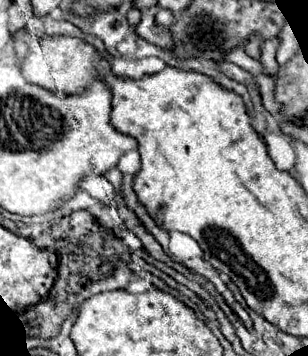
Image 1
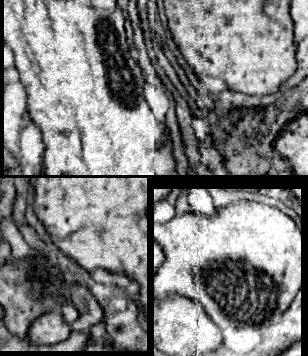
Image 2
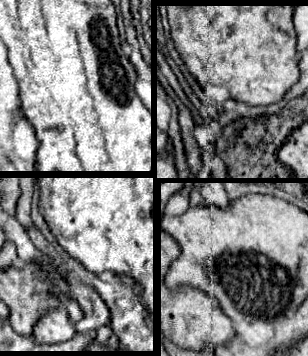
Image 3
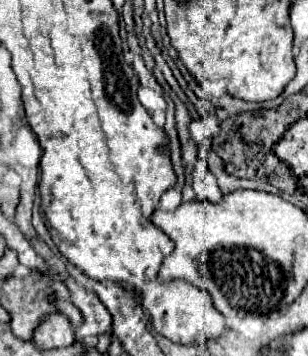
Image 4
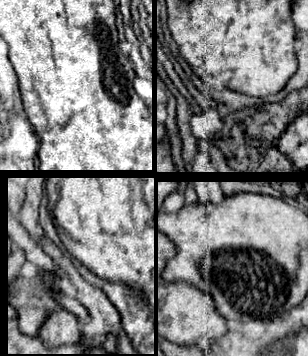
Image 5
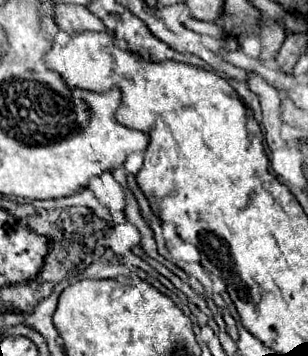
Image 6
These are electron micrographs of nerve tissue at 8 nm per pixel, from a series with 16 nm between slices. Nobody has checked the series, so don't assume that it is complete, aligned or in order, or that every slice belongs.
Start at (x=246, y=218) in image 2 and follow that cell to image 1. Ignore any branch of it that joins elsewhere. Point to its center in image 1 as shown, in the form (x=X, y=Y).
(x=32, y=145)

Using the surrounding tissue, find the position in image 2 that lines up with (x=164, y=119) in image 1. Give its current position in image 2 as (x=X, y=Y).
(x=113, y=221)

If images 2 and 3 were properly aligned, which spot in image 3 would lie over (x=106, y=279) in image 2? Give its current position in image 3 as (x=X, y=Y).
(x=112, y=279)

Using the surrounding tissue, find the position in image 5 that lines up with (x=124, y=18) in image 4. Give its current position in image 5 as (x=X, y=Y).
(x=122, y=9)

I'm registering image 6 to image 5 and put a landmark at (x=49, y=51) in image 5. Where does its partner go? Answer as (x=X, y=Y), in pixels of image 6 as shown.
(x=288, y=258)

